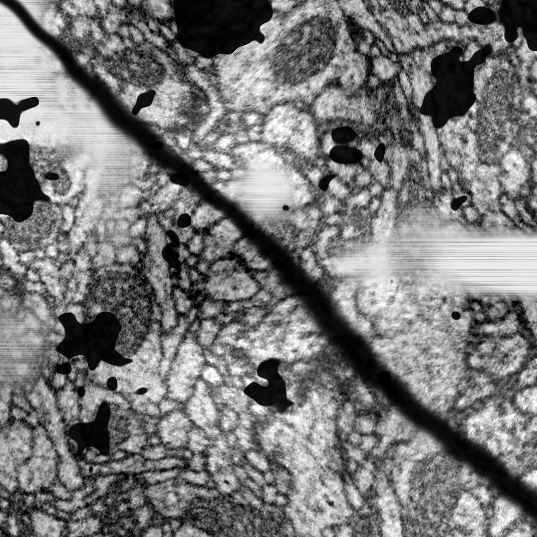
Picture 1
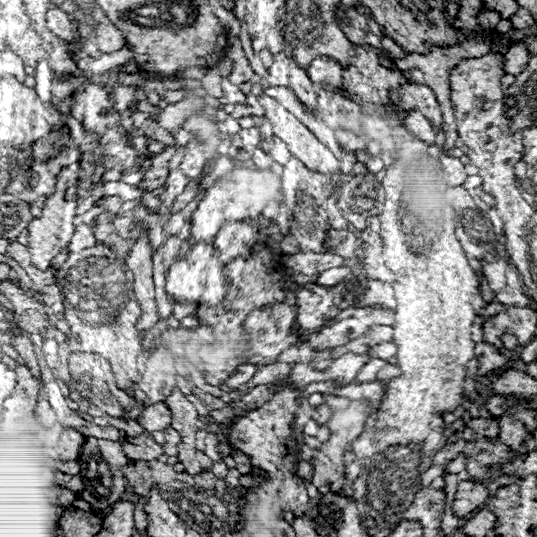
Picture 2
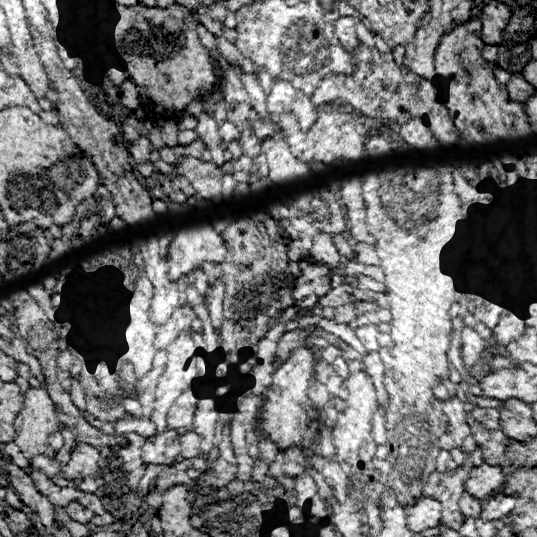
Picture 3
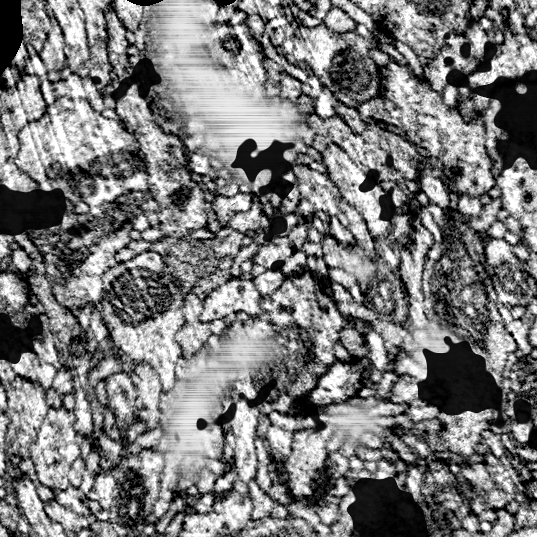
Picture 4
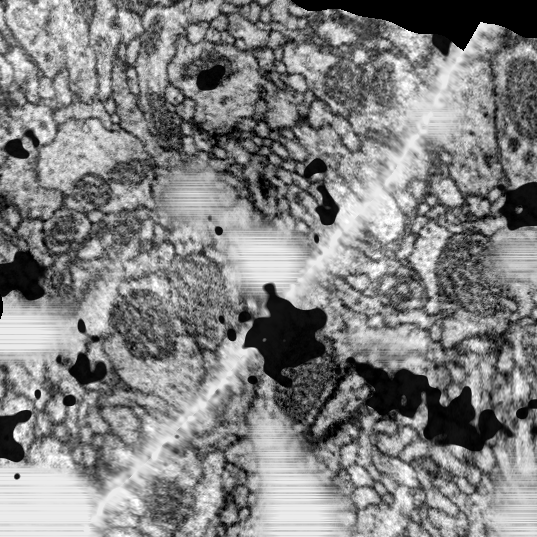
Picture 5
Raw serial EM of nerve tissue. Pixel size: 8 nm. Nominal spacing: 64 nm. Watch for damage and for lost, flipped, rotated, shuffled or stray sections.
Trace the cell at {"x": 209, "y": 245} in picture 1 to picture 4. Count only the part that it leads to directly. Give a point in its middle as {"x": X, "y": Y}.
{"x": 273, "y": 255}

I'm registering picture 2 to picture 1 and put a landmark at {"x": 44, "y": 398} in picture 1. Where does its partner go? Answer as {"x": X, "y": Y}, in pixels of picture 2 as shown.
{"x": 27, "y": 349}

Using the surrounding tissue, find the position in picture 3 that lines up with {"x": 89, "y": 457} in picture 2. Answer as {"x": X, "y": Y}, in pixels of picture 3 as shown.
{"x": 104, "y": 471}

